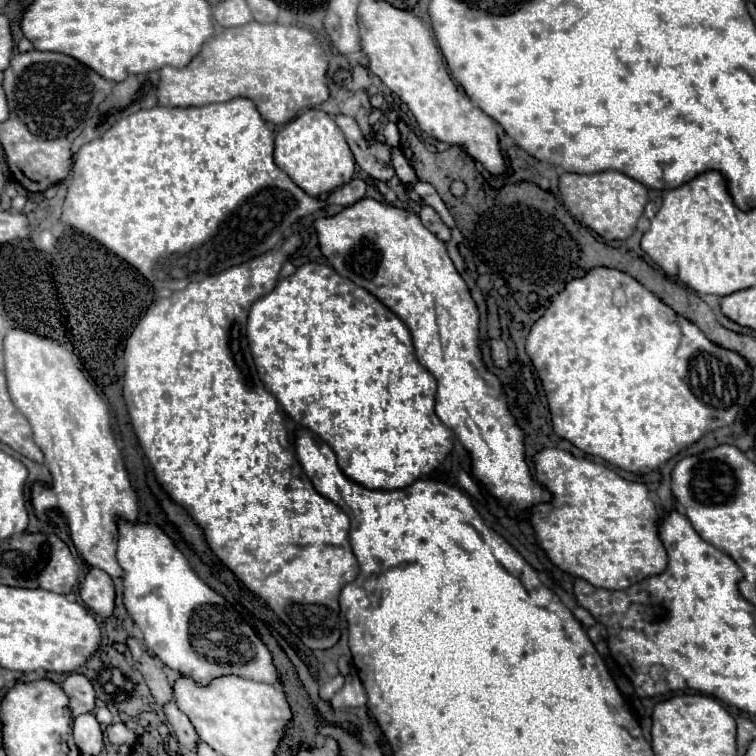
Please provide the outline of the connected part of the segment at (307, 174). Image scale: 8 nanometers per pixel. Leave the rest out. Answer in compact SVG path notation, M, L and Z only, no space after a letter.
M306 110L288 124L284 124L276 134L274 162L284 170L296 186L300 186L310 196L330 194L342 184L350 182L354 176L354 156L344 140L344 134L336 126L334 118L322 110Z

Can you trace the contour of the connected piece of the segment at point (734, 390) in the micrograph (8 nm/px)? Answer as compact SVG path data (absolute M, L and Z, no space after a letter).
M594 268L584 278L576 278L572 282L568 282L566 288L554 296L554 300L552 300L550 308L544 312L544 316L532 326L532 330L526 338L526 354L530 356L530 360L536 368L536 374L540 378L542 390L546 394L554 432L560 438L572 442L582 452L598 456L598 458L606 460L608 464L614 464L616 468L634 472L634 474L648 474L652 470L656 470L660 464L664 464L666 460L676 456L680 450L698 442L704 434L714 432L724 426L730 426L736 420L738 410L746 400L748 382L750 382L750 366L742 356L736 356L736 352L728 352L726 348L712 344L700 332L700 328L696 328L696 324L684 320L682 316L676 316L676 312L672 312L672 308L668 308L662 300L656 300L656 296L652 296L652 292L648 292L638 280L634 280L632 276L628 276L620 270L614 270L614 268Z

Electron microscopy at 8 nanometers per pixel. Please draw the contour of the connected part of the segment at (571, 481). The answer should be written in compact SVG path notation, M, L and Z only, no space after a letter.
M546 448L538 452L534 456L534 464L536 480L552 492L552 502L538 504L532 510L532 528L536 532L538 544L560 570L606 590L626 590L628 586L666 570L668 556L658 536L658 524L662 518L654 502L648 498L646 484L624 480L608 466L574 458L560 448Z

